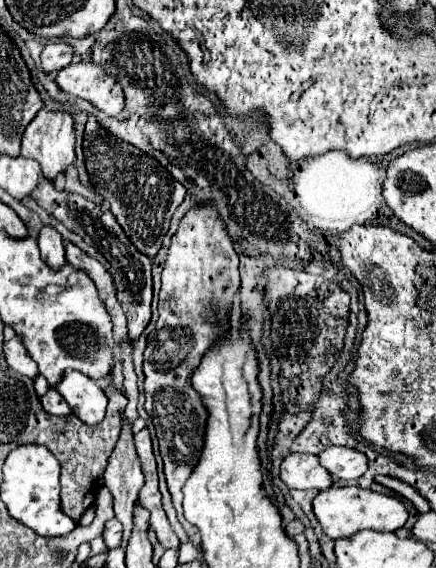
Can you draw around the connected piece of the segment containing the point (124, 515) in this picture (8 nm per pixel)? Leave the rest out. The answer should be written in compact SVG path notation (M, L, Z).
M123 417L123 433L115 445L115 451L109 457L109 465L105 469L105 485L113 495L113 511L115 517L123 525L123 541L121 547L127 547L127 539L133 531L133 507L137 501L137 491L143 487L143 471L139 457L133 445L131 425L125 423Z

